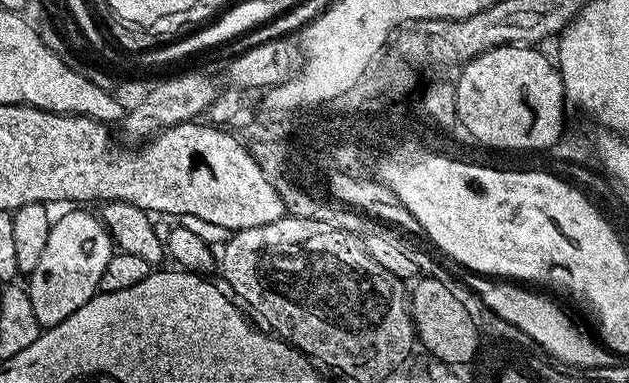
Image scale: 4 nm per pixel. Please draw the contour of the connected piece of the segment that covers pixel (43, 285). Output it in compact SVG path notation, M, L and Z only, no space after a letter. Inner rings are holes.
M69 212L54 219L51 234L47 234L47 247L43 249L35 270L27 276L31 310L35 310L35 318L42 329L54 328L59 322L71 318L75 310L98 295L99 278L103 278L103 270L114 251L113 239L101 223L100 215Z

